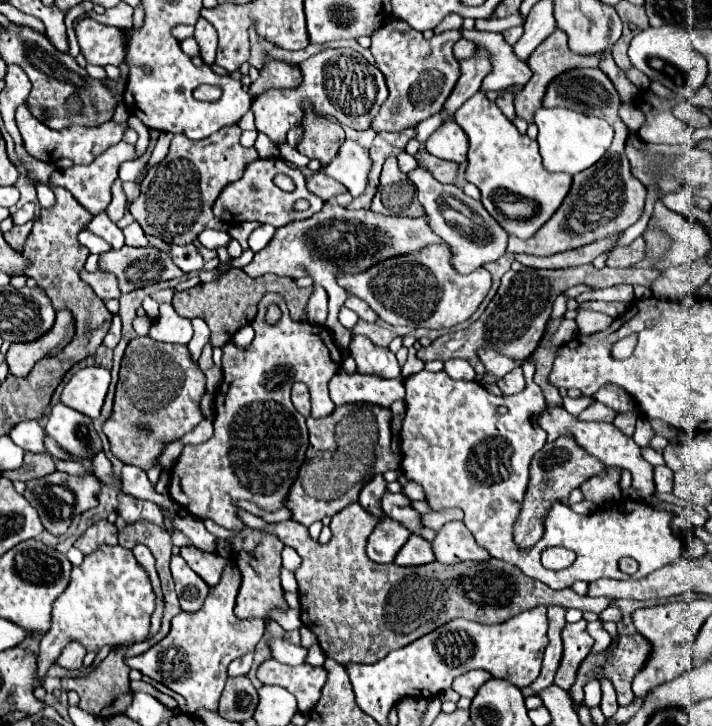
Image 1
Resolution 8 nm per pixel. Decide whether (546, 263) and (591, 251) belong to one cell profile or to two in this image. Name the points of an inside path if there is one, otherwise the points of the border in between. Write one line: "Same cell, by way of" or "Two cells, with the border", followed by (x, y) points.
Same cell, by way of (570, 259)

